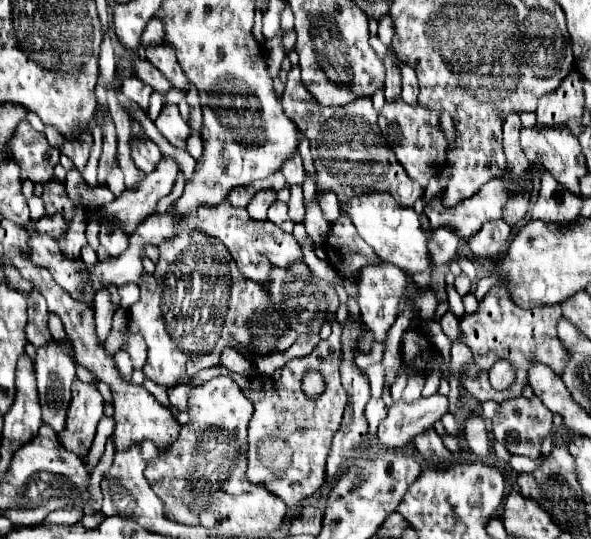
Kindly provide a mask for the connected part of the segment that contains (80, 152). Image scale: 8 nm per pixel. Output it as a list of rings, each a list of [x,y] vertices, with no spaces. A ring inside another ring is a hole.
[[[81,132],[81,138],[79,138],[79,134],[73,136],[73,138],[67,138],[67,142],[61,146],[61,152],[73,160],[77,170],[83,170],[87,160],[89,160],[91,146],[93,146],[91,134],[85,132],[85,136],[83,136],[83,132]]]

